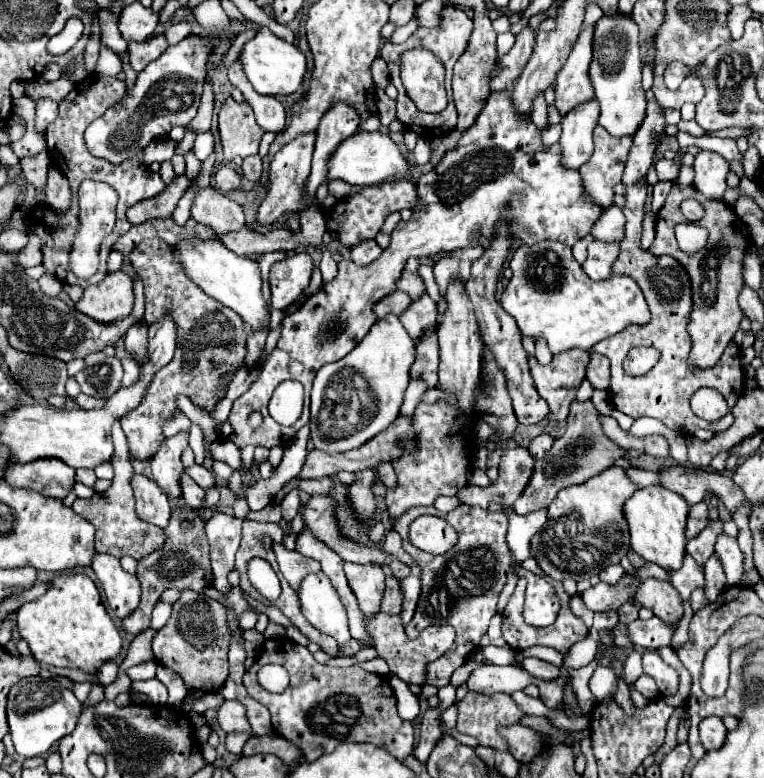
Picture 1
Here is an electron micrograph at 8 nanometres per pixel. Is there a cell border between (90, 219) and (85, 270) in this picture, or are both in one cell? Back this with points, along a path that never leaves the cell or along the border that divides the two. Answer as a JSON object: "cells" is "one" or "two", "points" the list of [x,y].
{"cells":"one","points":[[88,245]]}

